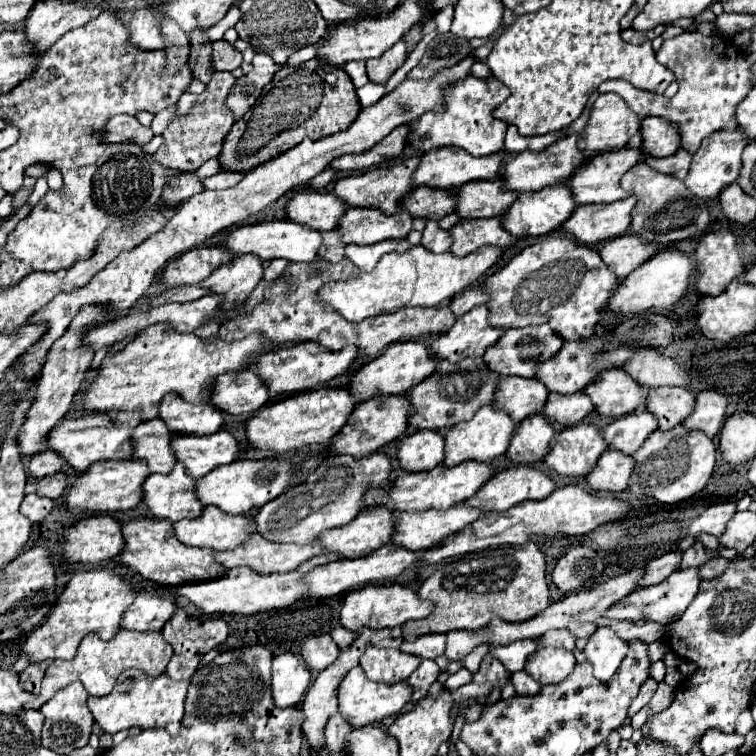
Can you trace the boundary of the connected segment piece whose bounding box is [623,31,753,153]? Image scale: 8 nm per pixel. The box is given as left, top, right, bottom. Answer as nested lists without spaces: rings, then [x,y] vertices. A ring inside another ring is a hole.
[[[685,31],[679,37],[663,41],[663,47],[657,51],[657,61],[675,73],[679,91],[673,99],[669,99],[653,91],[639,91],[633,85],[625,85],[627,97],[623,99],[629,103],[629,107],[633,107],[633,111],[643,117],[655,115],[677,123],[679,131],[683,133],[683,149],[689,153],[695,153],[699,143],[713,131],[737,129],[735,111],[753,89],[753,81],[749,59],[741,55],[729,39],[703,35],[699,31]]]

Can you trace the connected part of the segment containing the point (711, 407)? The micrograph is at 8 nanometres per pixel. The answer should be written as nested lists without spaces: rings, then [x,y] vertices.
[[[701,391],[697,395],[697,405],[695,411],[683,421],[685,427],[689,429],[699,429],[707,433],[709,437],[717,435],[725,423],[725,411],[727,411],[727,397],[717,393],[717,391]]]

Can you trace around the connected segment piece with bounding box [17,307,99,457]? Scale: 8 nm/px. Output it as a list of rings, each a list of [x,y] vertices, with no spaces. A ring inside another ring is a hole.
[[[83,307],[79,311],[79,315],[75,315],[73,323],[69,325],[69,331],[61,339],[57,339],[53,343],[53,347],[49,349],[49,355],[45,359],[45,365],[43,365],[43,371],[41,371],[41,377],[39,377],[39,385],[37,385],[37,391],[35,391],[35,399],[33,399],[29,411],[27,411],[27,417],[25,417],[25,423],[19,429],[19,435],[17,435],[17,447],[21,449],[23,455],[29,457],[29,455],[45,451],[45,447],[49,445],[49,441],[47,441],[49,431],[65,417],[65,413],[71,407],[75,393],[81,391],[85,373],[89,371],[91,359],[93,359],[91,351],[79,349],[81,339],[83,339],[81,327],[87,327],[89,323],[93,323],[97,319],[97,315],[99,315],[97,307]]]

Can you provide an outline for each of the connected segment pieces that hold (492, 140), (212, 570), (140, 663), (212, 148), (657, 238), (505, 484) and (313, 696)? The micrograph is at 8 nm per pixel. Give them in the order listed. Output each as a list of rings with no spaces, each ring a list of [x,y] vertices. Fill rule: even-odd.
[[[469,75],[465,79],[453,81],[443,87],[443,99],[445,99],[443,111],[429,111],[407,123],[411,129],[407,135],[407,145],[419,149],[421,153],[453,145],[471,155],[491,155],[493,151],[499,151],[503,147],[507,131],[507,123],[495,119],[493,109],[507,97],[509,89],[495,77],[477,79]]]
[[[153,517],[133,519],[123,525],[123,535],[127,545],[125,545],[125,551],[121,551],[119,561],[135,569],[145,579],[151,579],[159,585],[199,583],[199,581],[217,579],[227,573],[227,569],[213,559],[213,549],[209,547],[197,549],[197,547],[183,545],[173,535],[173,525],[169,519],[153,519]]]
[[[121,629],[111,641],[103,641],[103,639],[99,639],[97,633],[89,633],[83,637],[83,641],[77,649],[77,655],[71,661],[55,661],[53,667],[49,667],[45,683],[59,689],[59,687],[79,679],[85,685],[85,689],[89,691],[89,695],[101,697],[113,689],[117,675],[123,669],[137,667],[137,669],[143,669],[147,675],[157,675],[157,673],[165,671],[165,665],[169,663],[171,655],[173,655],[173,649],[159,631]]]
[[[217,71],[211,75],[211,81],[205,85],[205,91],[197,97],[197,103],[191,107],[187,115],[179,115],[165,131],[163,131],[163,145],[157,149],[157,157],[179,171],[195,171],[205,161],[217,157],[221,153],[221,145],[225,135],[231,131],[235,123],[233,113],[225,105],[225,97],[235,85],[235,77],[227,71]]]
[[[641,161],[639,167],[625,173],[621,187],[631,189],[637,195],[637,207],[633,209],[633,227],[629,229],[635,235],[641,235],[645,241],[653,243],[673,243],[689,237],[697,237],[711,227],[709,209],[703,199],[693,197],[685,183],[673,175],[659,173]]]
[[[515,465],[489,479],[465,503],[473,503],[473,507],[485,507],[485,511],[507,511],[527,499],[547,499],[555,489],[557,483],[543,471],[529,465]]]
[[[343,649],[341,657],[337,657],[335,663],[325,667],[317,675],[317,679],[311,683],[307,695],[301,703],[301,709],[305,713],[303,733],[305,733],[311,749],[321,749],[321,745],[325,743],[323,729],[325,729],[329,715],[333,715],[333,711],[337,711],[339,683],[355,665],[357,665],[355,657],[345,657],[345,649]]]

